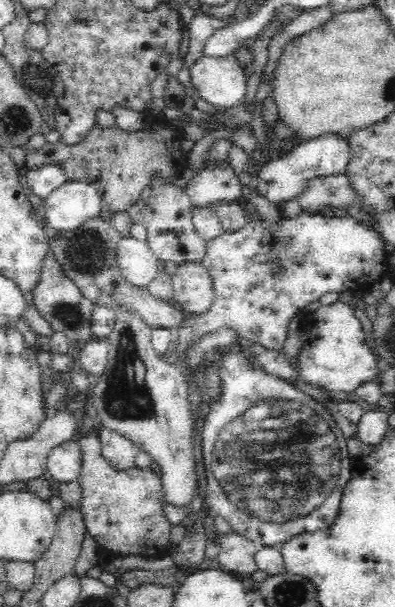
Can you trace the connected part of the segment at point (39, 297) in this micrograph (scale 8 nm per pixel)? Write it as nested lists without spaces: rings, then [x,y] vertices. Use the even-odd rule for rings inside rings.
[[[50,250],[43,256],[39,278],[32,292],[33,303],[40,311],[40,315],[52,325],[53,332],[62,332],[67,336],[68,344],[84,343],[96,339],[94,334],[90,332],[93,302],[84,298],[76,283],[71,281],[70,277],[66,277],[62,271],[62,265],[54,259],[54,253]]]

